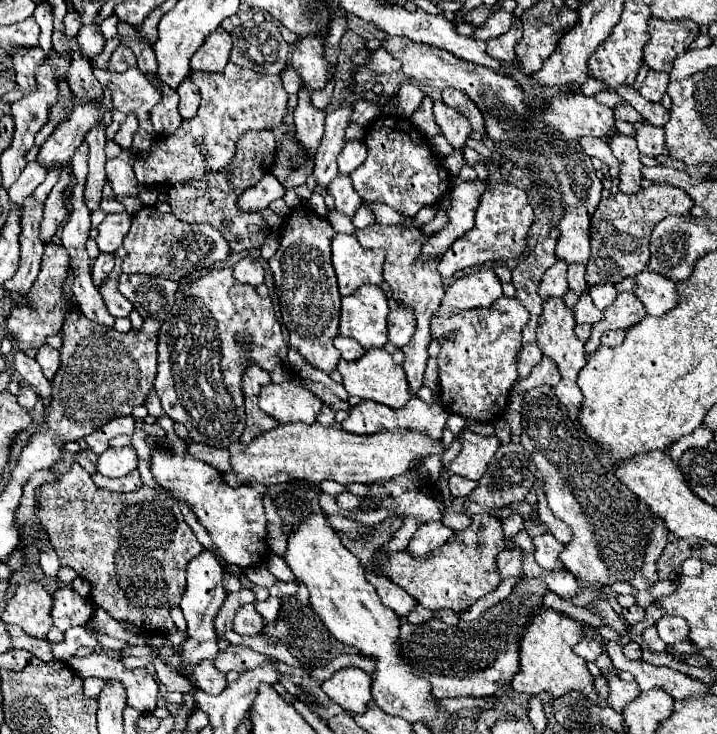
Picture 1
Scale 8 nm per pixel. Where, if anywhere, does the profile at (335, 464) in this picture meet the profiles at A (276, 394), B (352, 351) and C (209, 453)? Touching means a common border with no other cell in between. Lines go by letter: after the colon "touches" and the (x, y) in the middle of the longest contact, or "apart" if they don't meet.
A: touches (298, 422)
B: apart
C: touches (229, 458)

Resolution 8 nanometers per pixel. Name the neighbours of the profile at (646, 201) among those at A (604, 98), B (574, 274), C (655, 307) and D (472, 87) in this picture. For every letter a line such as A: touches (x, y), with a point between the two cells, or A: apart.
A: apart
B: touches (584, 276)
C: touches (640, 271)
D: touches (589, 230)

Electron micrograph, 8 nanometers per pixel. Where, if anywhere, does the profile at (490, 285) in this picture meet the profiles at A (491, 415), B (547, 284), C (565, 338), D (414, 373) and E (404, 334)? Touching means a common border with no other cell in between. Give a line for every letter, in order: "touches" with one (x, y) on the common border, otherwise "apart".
A: touches (468, 309)
B: apart
C: apart
D: touches (440, 300)
E: apart

